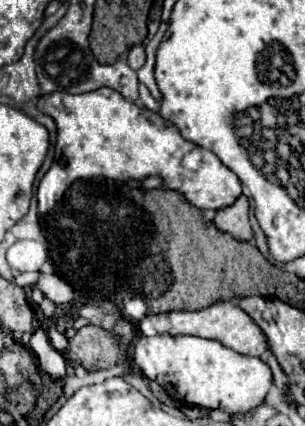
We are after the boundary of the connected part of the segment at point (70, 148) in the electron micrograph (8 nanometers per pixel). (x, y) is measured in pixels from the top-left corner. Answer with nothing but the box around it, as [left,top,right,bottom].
[36,87,242,213]

